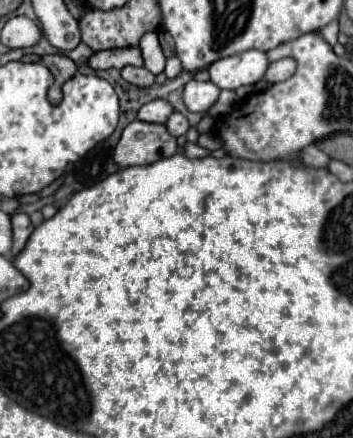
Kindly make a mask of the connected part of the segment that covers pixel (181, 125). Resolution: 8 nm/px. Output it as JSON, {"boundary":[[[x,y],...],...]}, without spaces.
{"boundary":[[[172,113],[166,127],[174,137],[180,137],[180,135],[186,135],[186,131],[190,129],[190,123],[182,113]]]}

